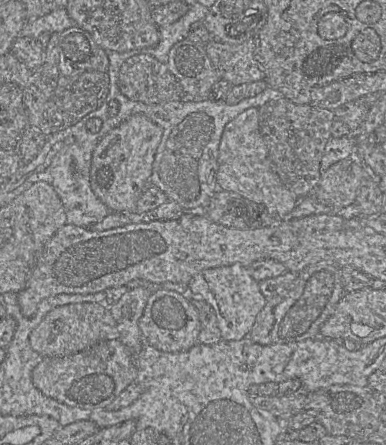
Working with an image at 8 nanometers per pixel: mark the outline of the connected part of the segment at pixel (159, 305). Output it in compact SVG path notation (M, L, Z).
M161 289L150 294L138 325L144 340L163 352L183 352L198 344L198 313L190 300L171 290Z

